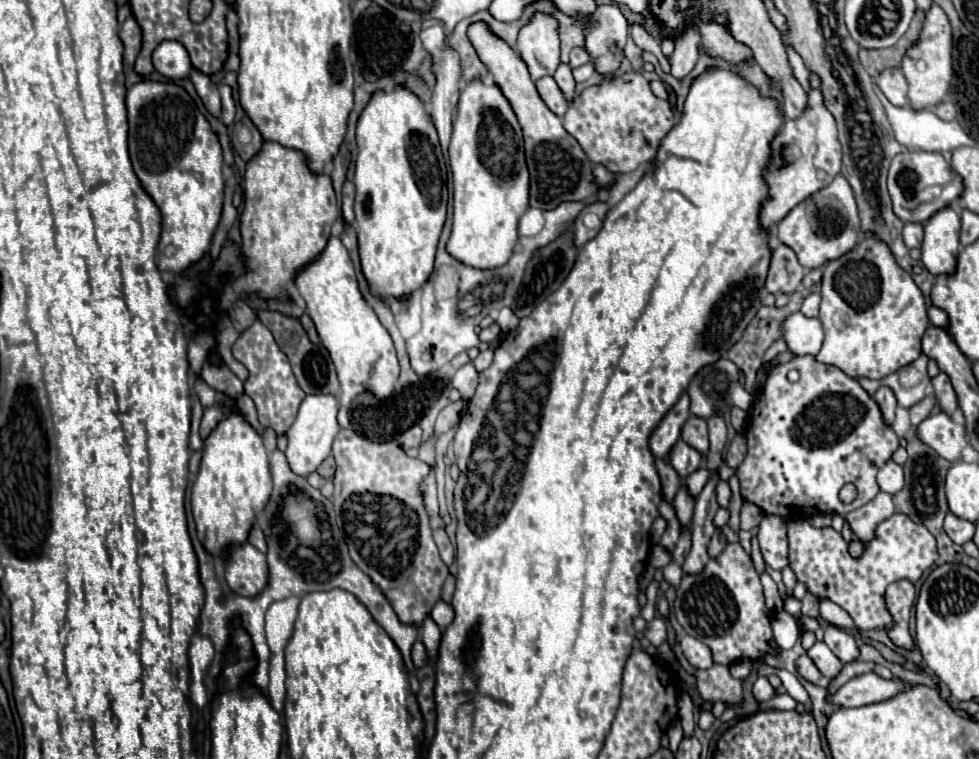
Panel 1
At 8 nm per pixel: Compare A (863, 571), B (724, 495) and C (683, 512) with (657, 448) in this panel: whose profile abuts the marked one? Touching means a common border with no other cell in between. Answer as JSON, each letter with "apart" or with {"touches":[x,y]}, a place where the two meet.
{"A":"apart","B":"apart","C":"apart"}

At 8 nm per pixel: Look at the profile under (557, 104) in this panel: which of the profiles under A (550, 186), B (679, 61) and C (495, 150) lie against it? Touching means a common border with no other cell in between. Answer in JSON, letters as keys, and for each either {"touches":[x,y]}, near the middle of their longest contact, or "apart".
{"A":{"touches":[544,102]},"B":"apart","C":"apart"}

